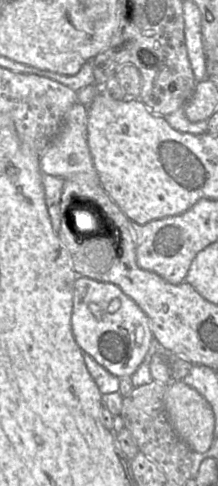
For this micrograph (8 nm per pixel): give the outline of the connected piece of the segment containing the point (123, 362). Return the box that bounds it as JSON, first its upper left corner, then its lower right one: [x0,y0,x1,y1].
[71,276,153,378]

